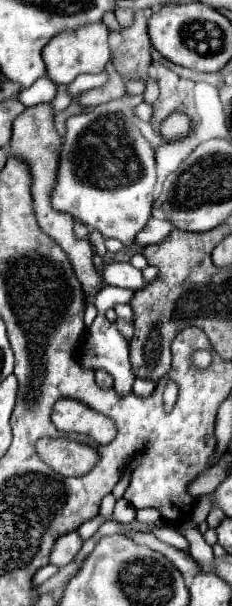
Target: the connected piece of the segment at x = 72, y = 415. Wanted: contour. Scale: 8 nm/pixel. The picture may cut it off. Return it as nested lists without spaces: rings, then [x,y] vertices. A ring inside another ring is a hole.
[[[62,398],[54,404],[52,422],[62,432],[90,434],[98,444],[108,444],[116,436],[116,426],[110,418],[72,398]]]

